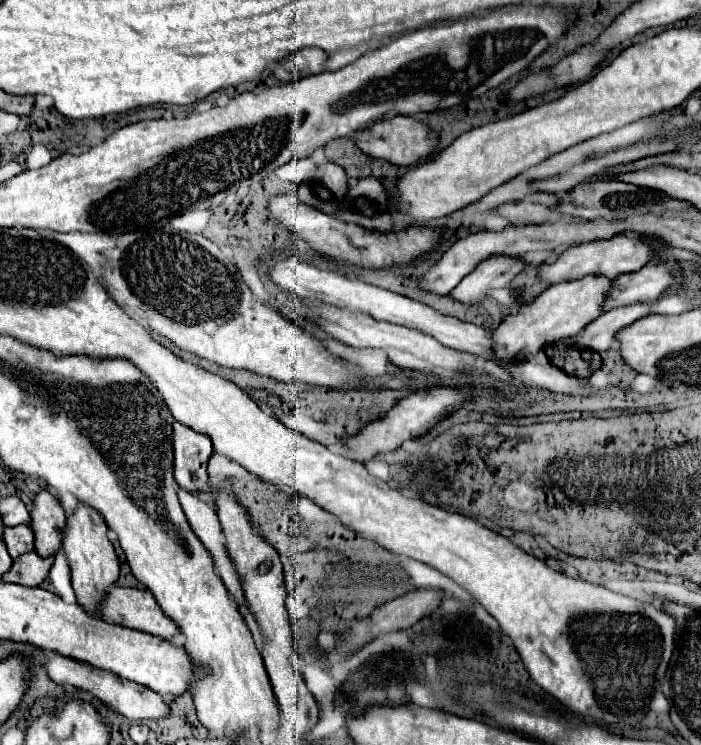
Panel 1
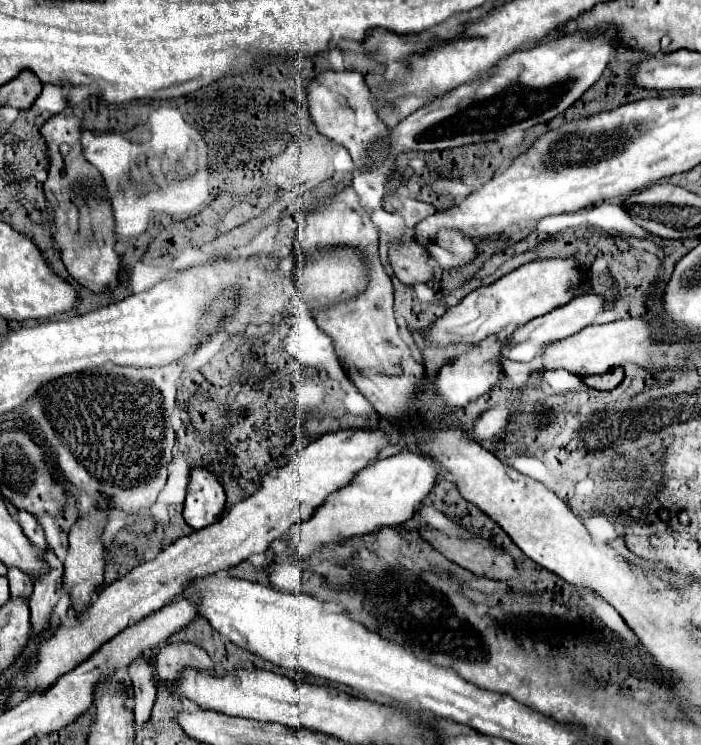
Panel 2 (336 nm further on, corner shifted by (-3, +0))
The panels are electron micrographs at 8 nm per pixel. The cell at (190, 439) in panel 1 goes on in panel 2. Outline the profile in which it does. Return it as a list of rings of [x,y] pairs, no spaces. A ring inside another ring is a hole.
[[[193,469],[185,499],[185,521],[195,529],[203,529],[221,519],[225,507],[225,491],[217,477],[207,469]]]

